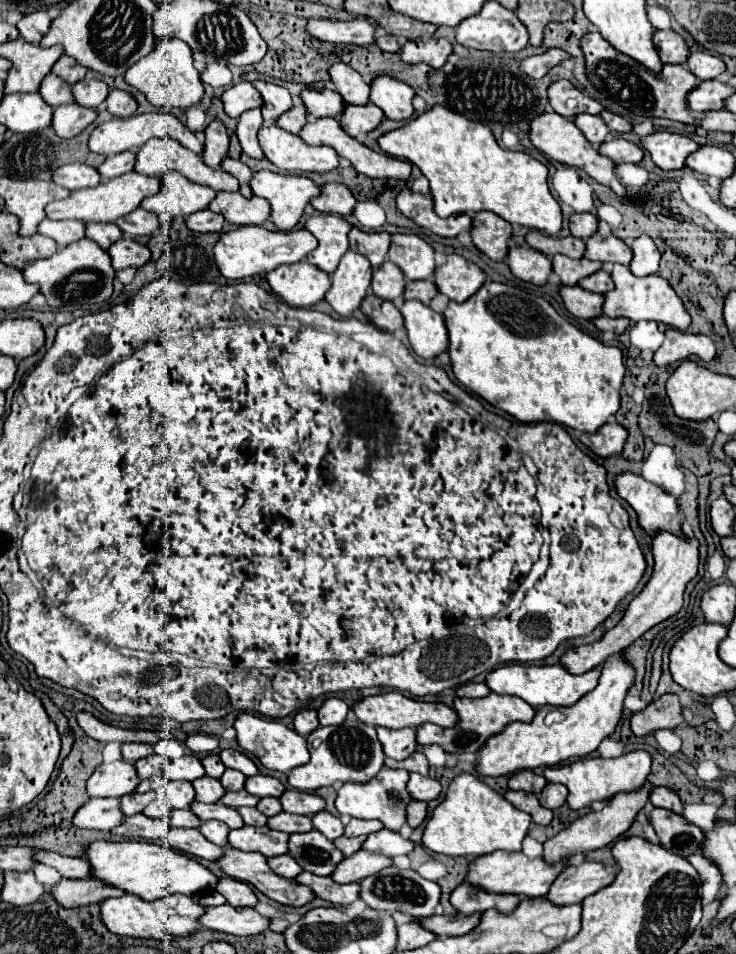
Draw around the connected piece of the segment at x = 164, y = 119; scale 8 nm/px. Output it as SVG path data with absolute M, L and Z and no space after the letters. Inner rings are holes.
M143 113L143 115L131 115L131 117L125 117L125 119L111 119L107 123L101 123L93 129L93 133L89 137L89 149L93 153L117 155L117 153L123 153L123 151L137 151L143 143L147 143L153 137L175 139L197 155L203 151L203 143L195 137L195 133L189 131L177 117L173 117L169 113Z

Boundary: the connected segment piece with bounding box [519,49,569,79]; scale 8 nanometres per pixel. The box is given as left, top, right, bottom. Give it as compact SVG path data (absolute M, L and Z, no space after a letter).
M549 49L541 55L533 55L533 57L527 57L523 61L519 61L519 69L527 75L531 75L533 79L541 79L553 65L561 63L563 59L567 59L569 55L561 49Z

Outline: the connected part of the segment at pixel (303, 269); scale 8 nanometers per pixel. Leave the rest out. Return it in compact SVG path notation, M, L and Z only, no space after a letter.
M307 259L281 265L267 275L271 289L291 307L313 307L331 287L331 277L307 263Z

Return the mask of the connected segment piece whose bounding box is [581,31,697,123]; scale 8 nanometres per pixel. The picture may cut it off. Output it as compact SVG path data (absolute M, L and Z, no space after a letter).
M589 31L583 35L581 51L585 55L585 69L587 69L589 81L605 97L615 99L615 103L623 105L635 115L665 117L681 123L695 123L695 119L687 111L685 97L697 85L697 79L695 75L691 75L691 71L687 71L685 65L667 63L659 73L647 71L647 67L643 67L641 63L635 63L635 59L615 51L615 47L611 47L597 31Z

